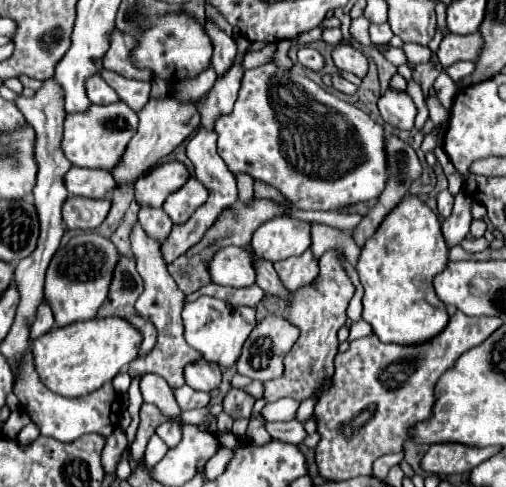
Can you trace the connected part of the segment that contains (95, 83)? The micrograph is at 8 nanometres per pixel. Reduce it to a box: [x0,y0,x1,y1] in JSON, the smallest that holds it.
[86,76,120,104]

